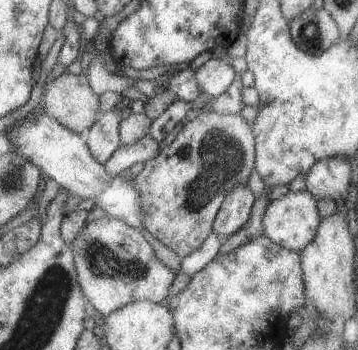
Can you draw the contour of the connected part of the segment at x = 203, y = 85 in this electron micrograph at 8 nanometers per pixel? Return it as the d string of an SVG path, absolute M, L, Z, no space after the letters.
M220 58L209 59L195 72L195 81L200 92L210 94L210 97L217 97L230 86L234 80L235 72L232 67Z

